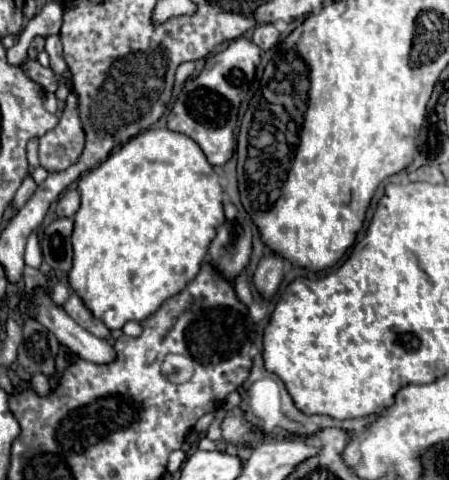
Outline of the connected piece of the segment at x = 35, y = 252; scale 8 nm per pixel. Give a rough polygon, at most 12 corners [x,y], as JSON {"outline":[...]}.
{"outline":[[32,231],[24,255],[26,265],[40,267],[38,233]]}

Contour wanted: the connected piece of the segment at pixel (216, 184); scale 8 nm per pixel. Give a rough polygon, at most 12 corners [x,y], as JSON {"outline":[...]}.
{"outline":[[170,129],[78,183],[70,287],[108,329],[200,271],[220,177]]}

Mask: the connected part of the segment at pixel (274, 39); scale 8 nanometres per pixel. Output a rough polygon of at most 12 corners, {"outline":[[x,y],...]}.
{"outline":[[272,23],[258,25],[252,41],[268,51],[280,39]]}

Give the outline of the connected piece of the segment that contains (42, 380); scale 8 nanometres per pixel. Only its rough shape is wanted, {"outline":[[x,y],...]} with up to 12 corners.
{"outline":[[42,373],[32,375],[32,387],[46,395],[50,389],[48,377]]}

